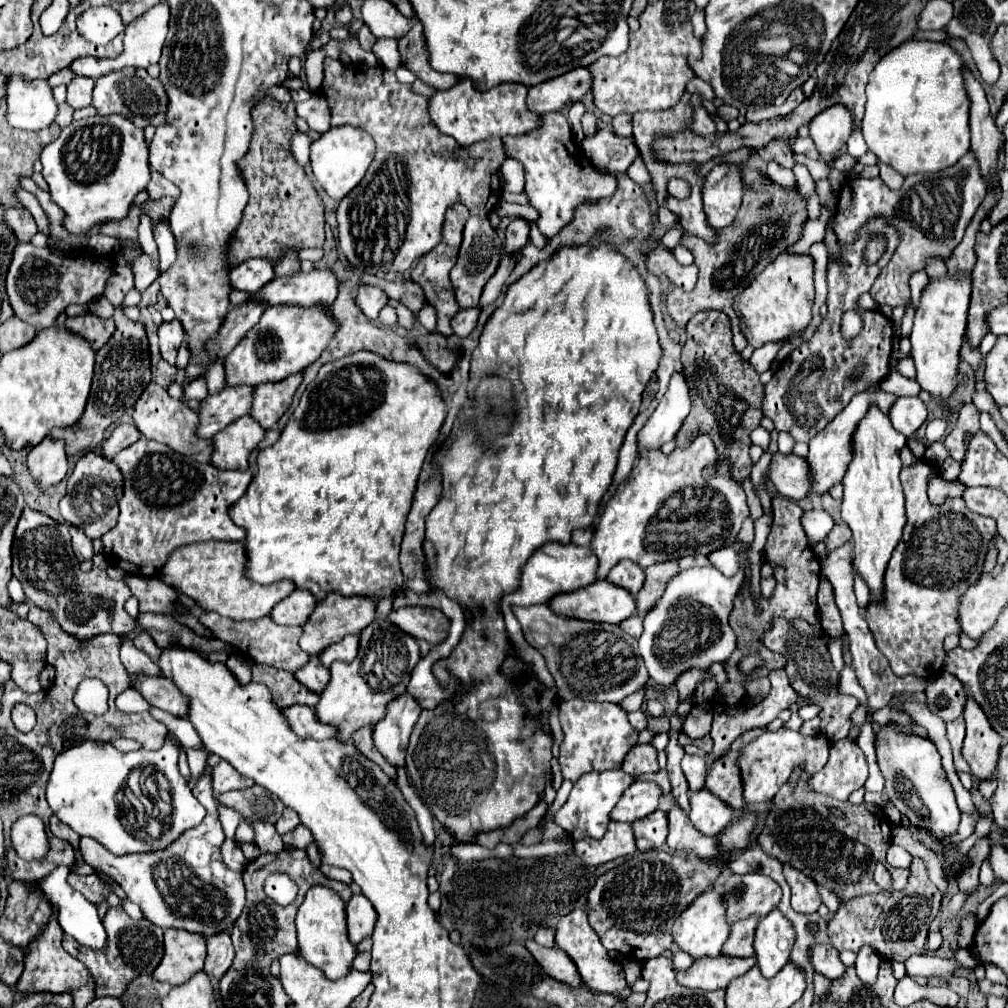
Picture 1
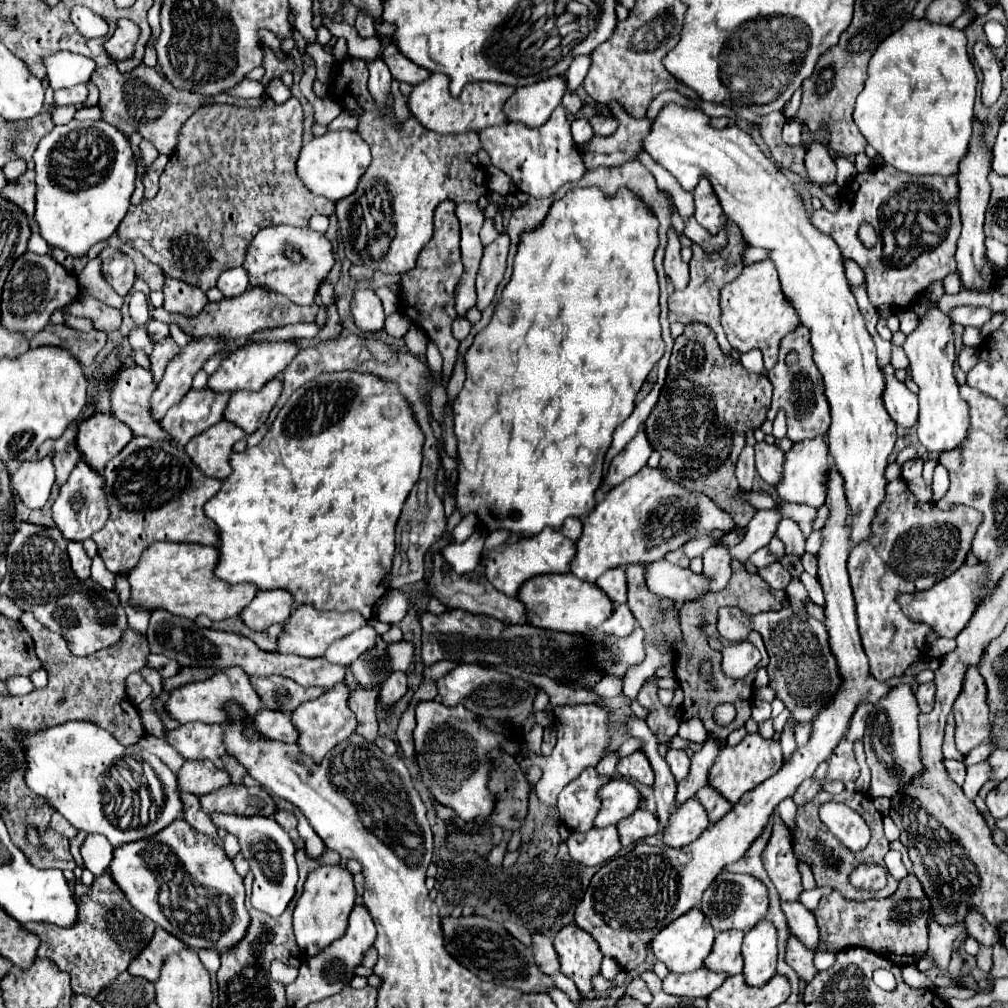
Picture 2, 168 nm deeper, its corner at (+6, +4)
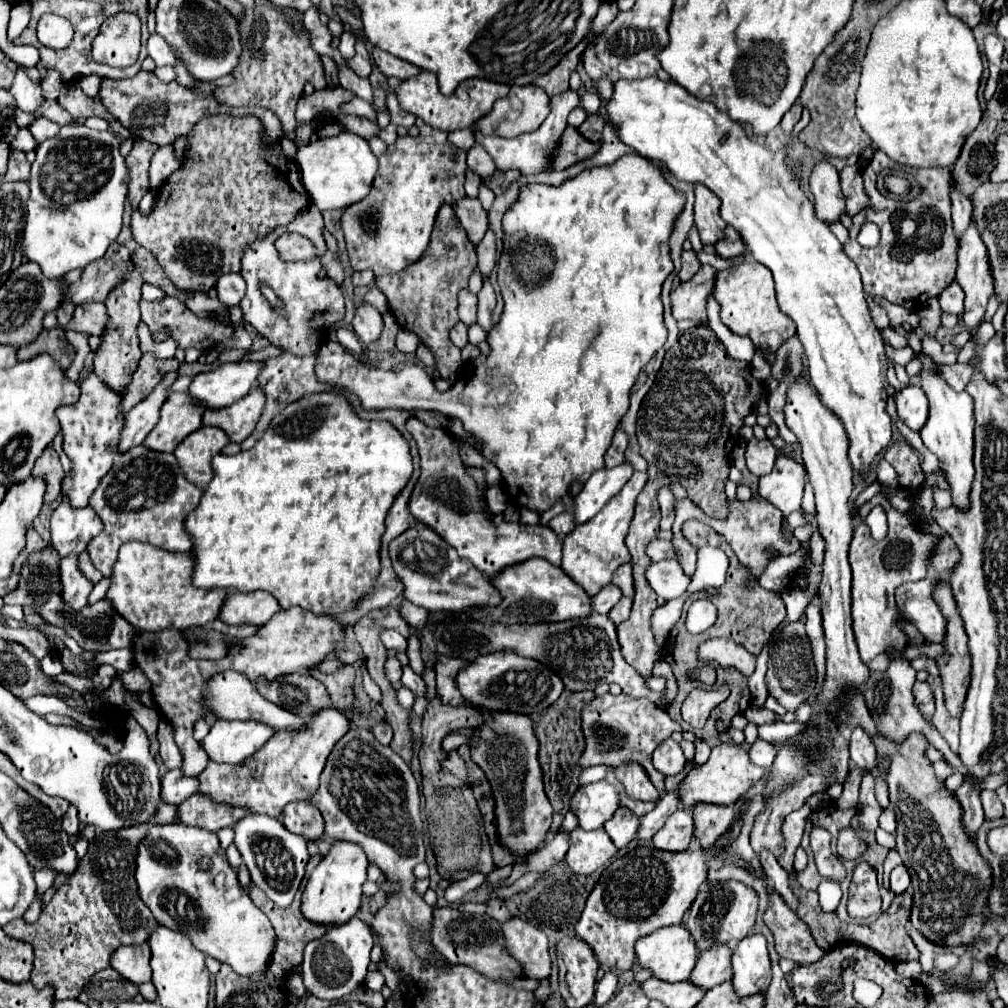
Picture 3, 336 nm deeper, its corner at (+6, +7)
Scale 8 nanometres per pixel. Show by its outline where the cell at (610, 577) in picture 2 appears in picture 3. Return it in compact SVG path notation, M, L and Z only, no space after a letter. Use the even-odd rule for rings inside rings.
M610 584L606 588L602 588L594 598L592 598L592 610L598 614L608 614L608 610L622 598L622 592Z

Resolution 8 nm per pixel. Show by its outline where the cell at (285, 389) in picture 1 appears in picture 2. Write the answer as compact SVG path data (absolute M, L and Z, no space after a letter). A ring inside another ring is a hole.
M280 379L268 381L260 391L254 393L246 393L246 391L232 393L228 407L224 411L224 419L236 423L250 435L268 419L280 393L282 393Z

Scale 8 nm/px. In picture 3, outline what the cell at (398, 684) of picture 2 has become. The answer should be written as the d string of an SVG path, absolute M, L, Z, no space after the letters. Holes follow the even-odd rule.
M388 656L388 658L386 658L384 674L386 674L386 678L388 678L392 684L400 680L400 676L402 676L402 666L400 666L400 660L398 660L396 656Z

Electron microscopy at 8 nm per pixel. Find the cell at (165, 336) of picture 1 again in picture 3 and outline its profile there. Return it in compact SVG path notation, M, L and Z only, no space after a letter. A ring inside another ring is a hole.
M144 354L138 364L138 370L132 374L130 386L126 386L126 390L122 390L120 394L120 410L128 412L130 408L134 408L154 390L154 386L162 380L166 372L176 372L176 370L178 370L176 358L158 360L152 354Z

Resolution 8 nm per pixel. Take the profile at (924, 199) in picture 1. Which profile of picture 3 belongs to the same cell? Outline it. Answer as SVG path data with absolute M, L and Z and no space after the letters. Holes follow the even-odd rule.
M868 166L862 172L866 192L870 196L870 206L854 216L854 224L850 228L850 244L844 246L846 254L854 260L862 274L864 290L872 296L882 296L892 304L916 304L918 308L940 294L956 274L956 248L958 242L952 232L950 218L950 186L952 174L948 168L930 168L930 170L914 170L914 178L922 184L922 194L916 200L902 202L896 198L886 198L876 190L876 176L866 174ZM864 222L878 224L882 236L878 246L860 248L856 236Z

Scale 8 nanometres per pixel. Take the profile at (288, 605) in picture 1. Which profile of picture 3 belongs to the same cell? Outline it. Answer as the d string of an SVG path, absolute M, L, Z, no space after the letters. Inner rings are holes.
M230 592L220 612L220 620L226 624L266 624L280 610L278 602L274 602L272 594L256 592L256 594L238 594Z

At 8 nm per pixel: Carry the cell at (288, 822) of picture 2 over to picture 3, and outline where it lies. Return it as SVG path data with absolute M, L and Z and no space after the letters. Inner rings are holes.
M290 802L284 808L284 826L306 840L320 840L324 836L322 814L310 802Z

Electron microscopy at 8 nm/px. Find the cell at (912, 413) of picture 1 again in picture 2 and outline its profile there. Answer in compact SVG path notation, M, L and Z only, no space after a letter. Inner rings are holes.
M886 365L882 375L886 381L882 401L890 419L900 427L912 427L918 419L918 397L902 381L896 379L896 369L892 365Z

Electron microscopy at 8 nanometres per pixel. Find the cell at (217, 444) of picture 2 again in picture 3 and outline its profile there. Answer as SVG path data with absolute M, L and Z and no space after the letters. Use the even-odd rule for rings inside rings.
M198 428L190 436L186 436L174 456L182 466L182 474L186 474L188 482L194 482L198 488L206 488L212 480L210 460L228 444L228 436L220 428Z

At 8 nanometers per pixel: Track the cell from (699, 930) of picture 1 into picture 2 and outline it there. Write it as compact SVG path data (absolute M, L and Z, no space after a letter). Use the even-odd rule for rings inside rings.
M690 909L668 927L664 927L650 943L658 961L662 961L672 973L688 973L702 967L702 961L710 955L714 943L714 929L706 925L706 917L700 909Z

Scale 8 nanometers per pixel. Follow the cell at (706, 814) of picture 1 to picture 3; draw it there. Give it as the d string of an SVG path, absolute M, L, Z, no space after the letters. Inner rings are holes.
M678 808L666 824L654 834L652 844L658 850L668 850L668 852L682 852L688 848L692 834L694 832L694 822L692 822L692 810Z

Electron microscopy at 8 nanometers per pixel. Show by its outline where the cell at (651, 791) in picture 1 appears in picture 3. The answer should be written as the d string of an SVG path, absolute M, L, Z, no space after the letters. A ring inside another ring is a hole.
M606 780L580 786L570 798L570 810L576 814L582 830L596 830L604 826L618 806L618 794Z

